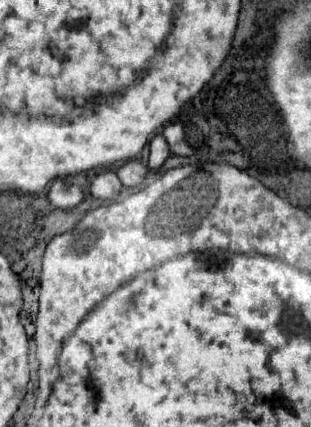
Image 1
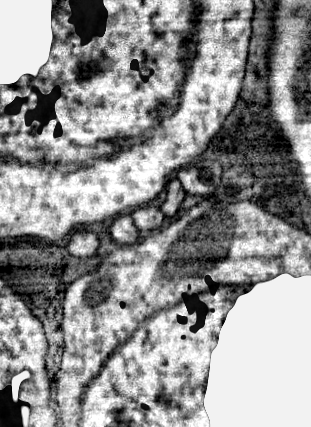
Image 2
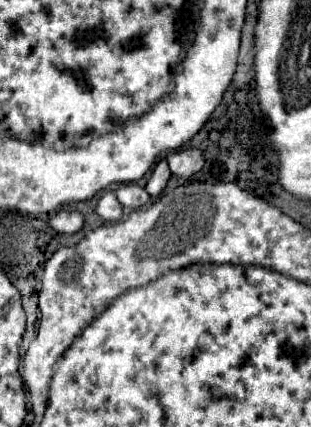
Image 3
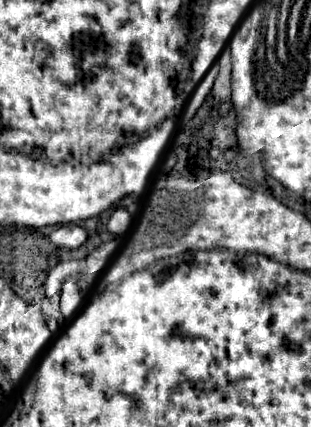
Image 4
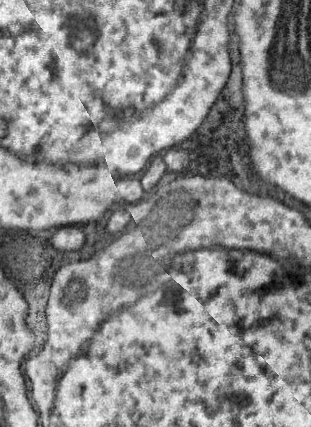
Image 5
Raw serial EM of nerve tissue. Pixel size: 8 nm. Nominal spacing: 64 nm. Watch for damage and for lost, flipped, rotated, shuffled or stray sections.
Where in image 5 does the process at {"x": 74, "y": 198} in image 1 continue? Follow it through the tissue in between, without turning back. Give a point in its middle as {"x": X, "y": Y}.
{"x": 66, "y": 239}

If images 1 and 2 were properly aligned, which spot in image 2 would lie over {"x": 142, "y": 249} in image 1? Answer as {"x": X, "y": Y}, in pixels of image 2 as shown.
{"x": 162, "y": 289}

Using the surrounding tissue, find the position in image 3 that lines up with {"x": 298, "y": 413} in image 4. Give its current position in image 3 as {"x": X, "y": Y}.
{"x": 300, "y": 422}

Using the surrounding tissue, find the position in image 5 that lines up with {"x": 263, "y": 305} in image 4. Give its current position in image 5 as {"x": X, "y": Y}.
{"x": 258, "y": 304}

